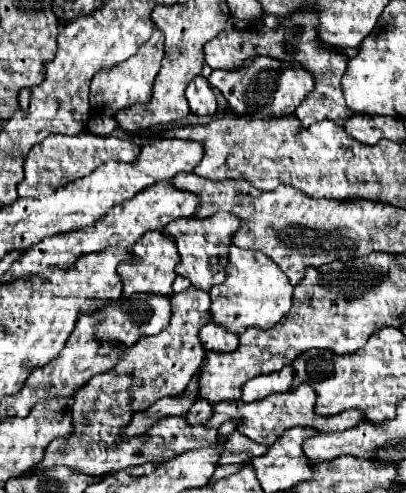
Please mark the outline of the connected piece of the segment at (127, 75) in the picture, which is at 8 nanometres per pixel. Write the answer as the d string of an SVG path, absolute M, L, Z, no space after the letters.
M154 30L154 36L126 62L118 64L118 68L112 68L110 72L98 72L90 84L90 104L92 112L100 116L116 114L118 110L130 108L134 104L146 104L152 98L152 84L156 74L160 72L160 62L164 56L164 40L162 32Z

